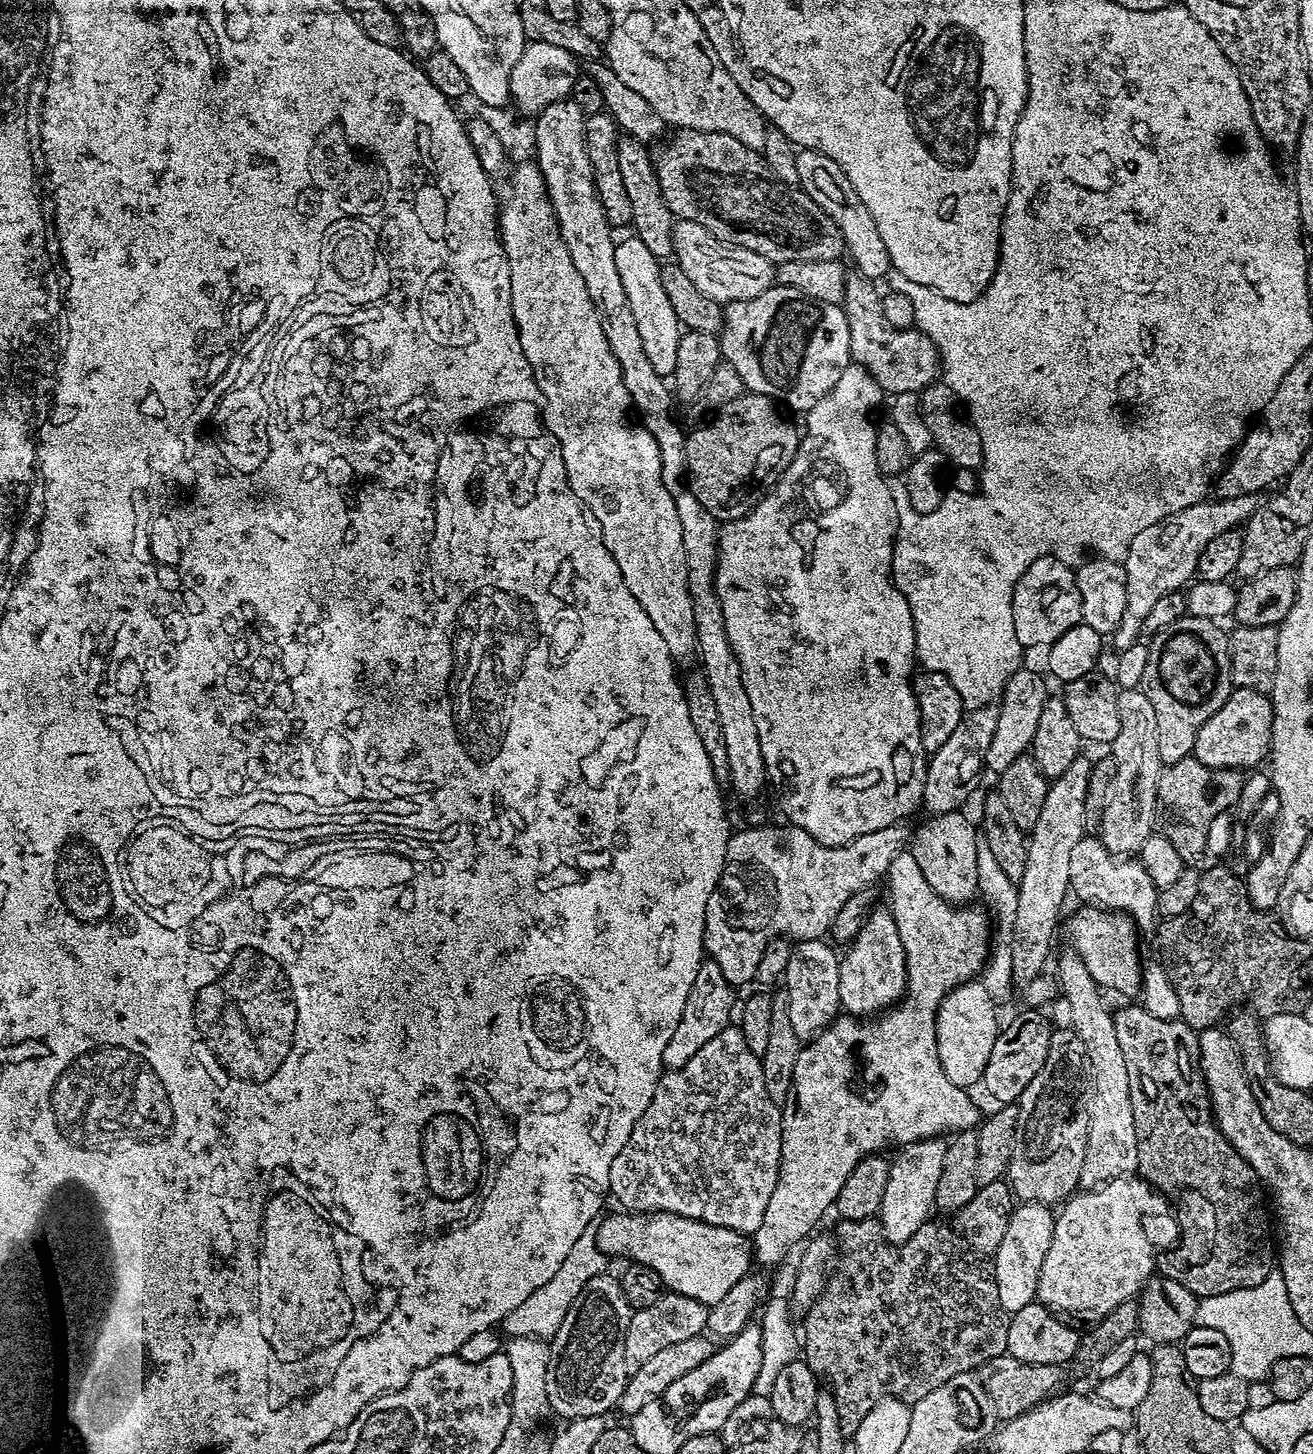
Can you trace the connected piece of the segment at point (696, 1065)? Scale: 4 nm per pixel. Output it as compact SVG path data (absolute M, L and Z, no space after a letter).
M729 1026L714 1034L684 1066L665 1071L656 1083L650 1106L610 1166L611 1199L616 1199L621 1209L637 1214L673 1212L710 1226L755 1234L762 1226L770 1194L774 1194L782 1154L781 1109L766 1094L760 1062L761 1057L746 1046L739 1027Z

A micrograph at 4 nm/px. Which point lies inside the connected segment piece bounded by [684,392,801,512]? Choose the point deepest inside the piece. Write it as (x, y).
(718, 455)

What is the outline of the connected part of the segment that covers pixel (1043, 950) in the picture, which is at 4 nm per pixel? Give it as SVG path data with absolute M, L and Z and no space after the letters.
M1081 754L1070 762L1067 770L1062 770L1048 785L1046 802L1042 802L1042 814L1038 814L1038 822L1034 822L1028 836L1028 853L1026 854L1026 874L1018 881L1018 918L1014 918L1012 931L1012 977L1022 986L1030 983L1036 976L1045 971L1048 955L1052 952L1052 935L1056 932L1056 923L1060 920L1060 907L1064 899L1070 896L1070 857L1074 846L1083 840L1086 833L1086 786L1090 778L1093 761L1087 760L1087 755Z

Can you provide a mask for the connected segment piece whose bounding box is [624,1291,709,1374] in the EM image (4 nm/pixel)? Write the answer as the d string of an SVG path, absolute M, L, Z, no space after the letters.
M665 1291L664 1295L645 1308L637 1308L630 1318L630 1326L626 1326L624 1339L624 1357L626 1370L633 1373L638 1370L654 1354L659 1354L665 1346L674 1346L685 1338L694 1338L701 1335L707 1326L709 1305L698 1302L686 1294Z

